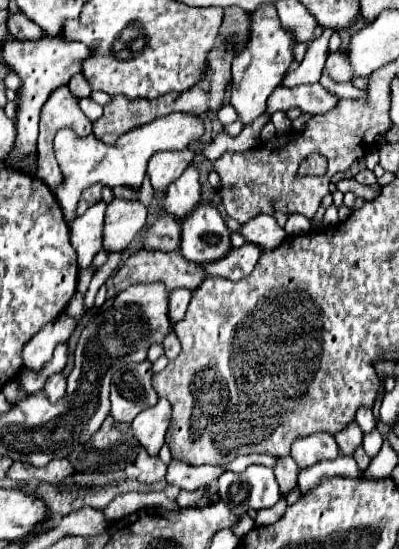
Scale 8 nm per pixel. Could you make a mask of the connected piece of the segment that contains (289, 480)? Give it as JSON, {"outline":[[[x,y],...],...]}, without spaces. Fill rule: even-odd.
{"outline":[[[291,456],[279,458],[273,470],[275,470],[275,478],[277,478],[283,494],[287,494],[291,488],[297,486],[297,476],[299,476],[301,470],[297,468],[297,464],[295,464],[295,460]]]}

